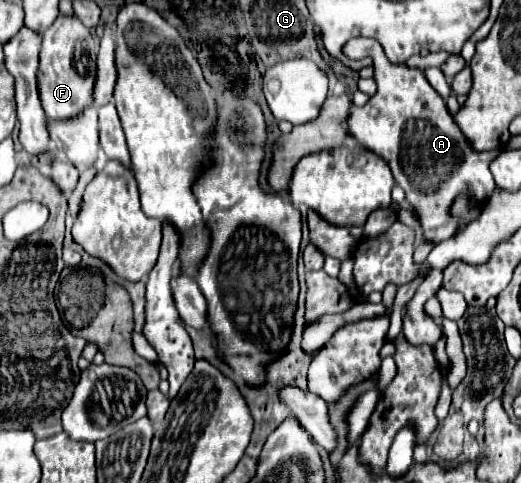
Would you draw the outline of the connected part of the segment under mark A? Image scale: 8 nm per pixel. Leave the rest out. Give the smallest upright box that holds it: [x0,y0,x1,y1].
[343,37,499,243]

